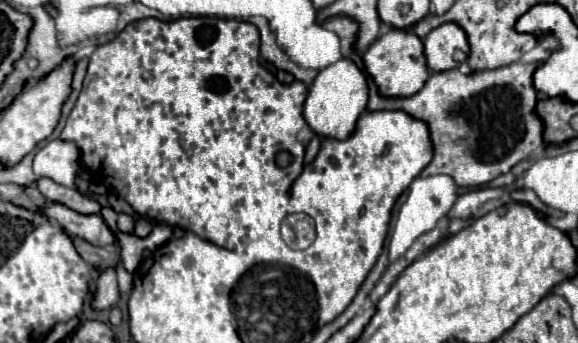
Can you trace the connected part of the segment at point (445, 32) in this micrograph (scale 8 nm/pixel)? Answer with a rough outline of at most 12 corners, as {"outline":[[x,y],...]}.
{"outline":[[454,22],[424,40],[432,72],[456,68],[456,50],[470,52],[466,32]]}

